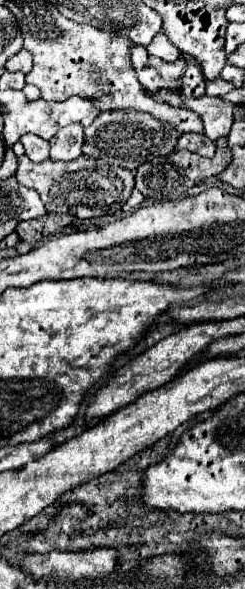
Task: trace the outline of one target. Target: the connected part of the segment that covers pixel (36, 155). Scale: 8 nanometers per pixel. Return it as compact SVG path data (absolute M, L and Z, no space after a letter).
M22 135L20 137L20 143L24 145L24 149L26 149L26 155L32 159L32 161L36 161L36 163L40 163L40 161L44 161L46 157L48 157L48 143L44 141L44 139L40 139L40 137L36 137L36 135Z

